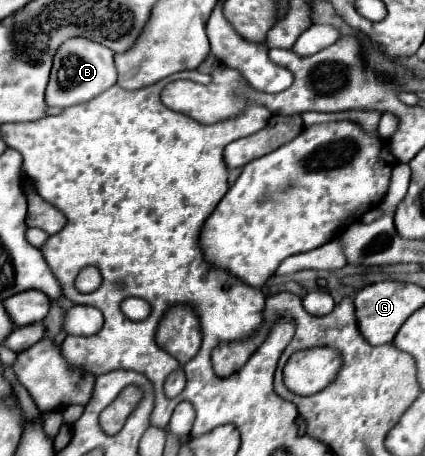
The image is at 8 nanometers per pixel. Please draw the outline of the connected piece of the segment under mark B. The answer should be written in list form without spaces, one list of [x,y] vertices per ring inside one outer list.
[[[71,37],[67,39],[53,57],[53,69],[51,69],[51,81],[47,85],[47,105],[55,107],[67,107],[67,105],[79,105],[87,103],[93,97],[107,91],[117,81],[117,71],[113,63],[113,51],[105,45],[91,41],[87,37]]]

